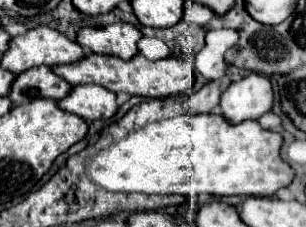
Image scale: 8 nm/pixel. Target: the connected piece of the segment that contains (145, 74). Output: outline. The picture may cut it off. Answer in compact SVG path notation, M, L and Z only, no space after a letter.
M86 54L82 60L76 64L62 64L58 68L52 68L62 76L68 84L78 86L78 84L98 84L104 86L110 92L126 92L132 96L146 96L146 98L166 98L166 96L176 96L186 92L192 82L192 68L190 64L178 60L178 58L162 58L162 60L146 60L142 54L136 54L130 60L122 60L116 56L106 56L106 54Z

